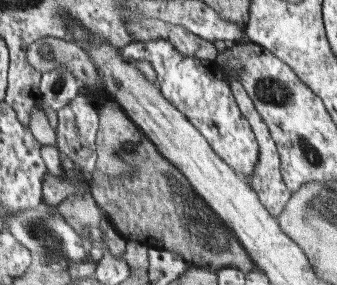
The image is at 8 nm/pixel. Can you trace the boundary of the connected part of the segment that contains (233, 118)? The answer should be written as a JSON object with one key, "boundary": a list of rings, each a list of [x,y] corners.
{"boundary":[[[165,39],[133,41],[129,46],[119,47],[119,55],[123,55],[126,62],[149,62],[156,72],[155,83],[162,94],[194,123],[213,149],[238,174],[245,176],[246,182],[252,181],[250,178],[254,176],[260,157],[258,139],[238,106],[231,82],[216,61],[183,56],[171,41]]]}

